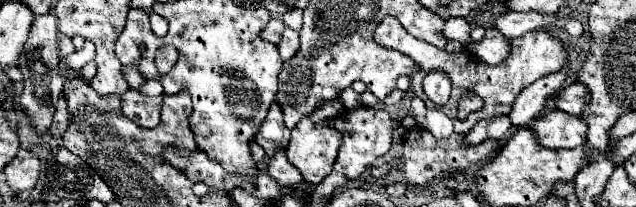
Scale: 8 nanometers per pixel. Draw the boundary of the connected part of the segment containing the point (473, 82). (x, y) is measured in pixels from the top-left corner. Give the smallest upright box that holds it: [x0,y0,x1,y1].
[375,17,567,125]

